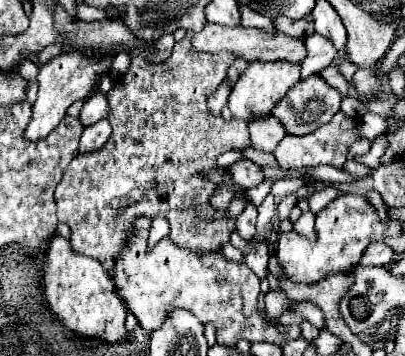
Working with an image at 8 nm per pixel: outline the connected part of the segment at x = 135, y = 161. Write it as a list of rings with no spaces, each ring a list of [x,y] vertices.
[[[189,38],[179,42],[179,52],[173,52],[161,64],[151,64],[145,58],[135,56],[125,74],[115,78],[113,90],[109,90],[109,116],[107,120],[113,126],[113,134],[107,144],[91,154],[91,158],[81,160],[81,156],[73,158],[69,168],[65,170],[61,182],[55,190],[57,200],[57,218],[71,228],[71,244],[73,250],[97,258],[105,270],[113,270],[113,258],[117,258],[117,250],[125,246],[129,234],[133,234],[133,222],[137,218],[157,218],[163,216],[171,224],[169,240],[175,246],[185,250],[193,250],[197,254],[213,254],[221,252],[229,242],[231,232],[235,232],[235,222],[229,216],[229,210],[217,210],[211,204],[211,198],[217,190],[231,188],[235,198],[247,202],[245,190],[241,186],[233,186],[229,178],[229,170],[223,170],[223,182],[213,182],[205,170],[219,168],[217,156],[233,148],[251,148],[249,146],[249,130],[245,120],[237,120],[235,124],[227,124],[221,116],[207,114],[207,96],[217,90],[217,86],[225,78],[227,66],[237,56],[227,52],[195,52]]]

